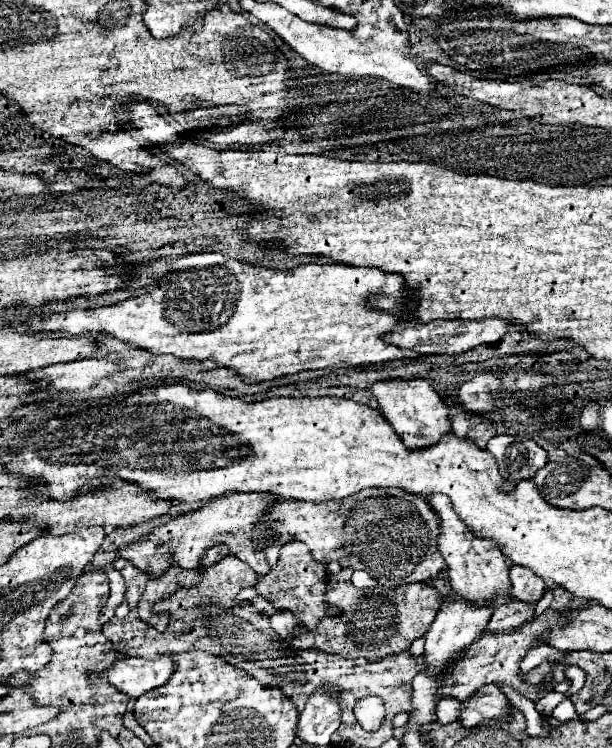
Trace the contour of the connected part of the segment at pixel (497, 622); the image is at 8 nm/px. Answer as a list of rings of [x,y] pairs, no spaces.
[[[508,600],[498,606],[498,610],[492,614],[492,620],[488,622],[486,632],[508,632],[512,628],[522,626],[534,616],[534,604],[524,604],[516,600]]]

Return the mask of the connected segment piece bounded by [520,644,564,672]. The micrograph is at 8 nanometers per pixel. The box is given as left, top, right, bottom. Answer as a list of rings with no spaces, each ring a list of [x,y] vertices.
[[[546,644],[536,646],[536,648],[530,648],[530,650],[526,652],[526,656],[520,660],[520,670],[522,670],[522,672],[530,672],[532,668],[536,668],[536,666],[538,666],[538,664],[542,664],[542,662],[558,661],[560,656],[564,656],[562,651]]]

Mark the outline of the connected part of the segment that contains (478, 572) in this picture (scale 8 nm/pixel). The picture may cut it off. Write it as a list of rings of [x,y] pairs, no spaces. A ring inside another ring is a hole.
[[[438,494],[426,498],[432,510],[440,518],[440,534],[438,534],[438,550],[448,562],[448,576],[454,592],[464,596],[472,604],[486,604],[488,600],[504,602],[502,596],[510,596],[510,578],[508,578],[508,564],[504,554],[500,552],[494,540],[484,540],[468,528],[458,514],[454,512],[448,496]]]

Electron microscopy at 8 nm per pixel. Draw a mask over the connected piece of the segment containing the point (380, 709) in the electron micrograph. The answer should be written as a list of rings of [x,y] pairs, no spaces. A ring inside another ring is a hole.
[[[364,696],[360,702],[356,702],[354,714],[356,714],[356,720],[360,722],[360,726],[364,726],[368,732],[374,732],[382,726],[382,722],[386,718],[384,702],[380,696]]]

